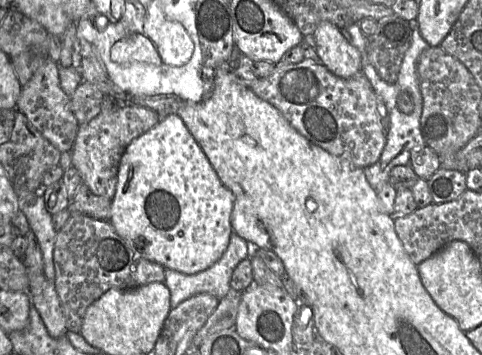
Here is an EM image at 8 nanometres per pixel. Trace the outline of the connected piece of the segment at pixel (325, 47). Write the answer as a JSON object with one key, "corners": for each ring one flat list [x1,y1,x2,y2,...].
{"corners":[[328,21,319,24,314,32,315,50,318,62,323,64,330,72,340,78,351,78,361,72,361,55,344,36,342,30]]}

